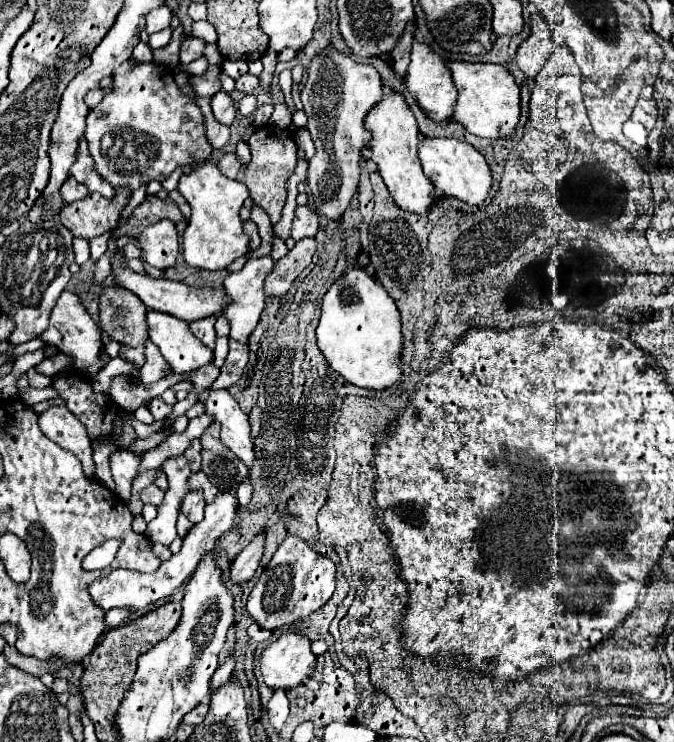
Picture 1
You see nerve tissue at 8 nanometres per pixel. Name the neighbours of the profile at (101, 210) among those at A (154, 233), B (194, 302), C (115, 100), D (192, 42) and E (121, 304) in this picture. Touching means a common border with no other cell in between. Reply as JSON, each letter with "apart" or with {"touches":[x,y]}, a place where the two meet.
{"A":"apart","B":"apart","C":{"touches":[124,189]},"D":"apart","E":"apart"}

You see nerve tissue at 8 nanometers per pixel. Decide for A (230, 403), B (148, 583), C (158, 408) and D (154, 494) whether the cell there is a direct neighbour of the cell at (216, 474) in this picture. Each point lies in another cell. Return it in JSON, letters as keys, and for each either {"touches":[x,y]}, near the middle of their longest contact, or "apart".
{"A":{"touches":[229,447]},"B":{"touches":[225,491]},"C":"apart","D":"apart"}

